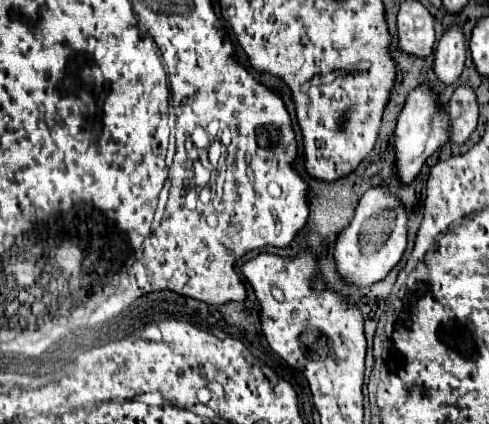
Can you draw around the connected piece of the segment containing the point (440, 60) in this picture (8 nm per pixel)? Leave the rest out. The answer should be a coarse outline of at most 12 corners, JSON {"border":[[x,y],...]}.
{"border":[[462,24],[444,30],[434,72],[452,84],[464,70],[466,36]]}

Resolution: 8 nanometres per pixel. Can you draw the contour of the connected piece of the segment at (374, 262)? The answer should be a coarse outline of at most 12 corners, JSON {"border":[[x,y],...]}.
{"border":[[372,186],[336,242],[342,278],[380,282],[406,250],[408,212]]}

